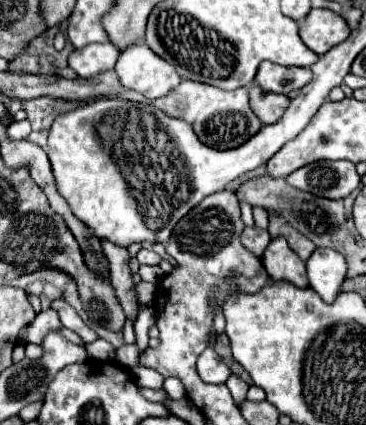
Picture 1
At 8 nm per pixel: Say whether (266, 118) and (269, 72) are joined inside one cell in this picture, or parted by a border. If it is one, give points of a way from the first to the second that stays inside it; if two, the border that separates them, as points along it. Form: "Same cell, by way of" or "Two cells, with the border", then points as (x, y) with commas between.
Two cells, with the border (254, 83), (258, 84), (264, 91), (270, 93), (279, 93), (288, 96)

